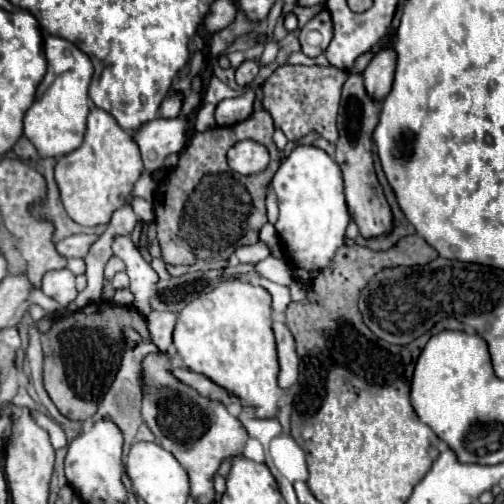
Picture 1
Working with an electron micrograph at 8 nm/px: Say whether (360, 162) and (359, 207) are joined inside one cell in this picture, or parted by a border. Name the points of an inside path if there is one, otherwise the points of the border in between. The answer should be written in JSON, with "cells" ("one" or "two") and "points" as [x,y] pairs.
{"cells":"one","points":[[356,184]]}

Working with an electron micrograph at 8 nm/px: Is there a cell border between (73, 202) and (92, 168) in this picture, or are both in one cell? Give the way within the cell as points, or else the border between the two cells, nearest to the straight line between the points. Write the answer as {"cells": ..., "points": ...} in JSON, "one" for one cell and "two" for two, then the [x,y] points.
{"cells":"one","points":[[82,184]]}

